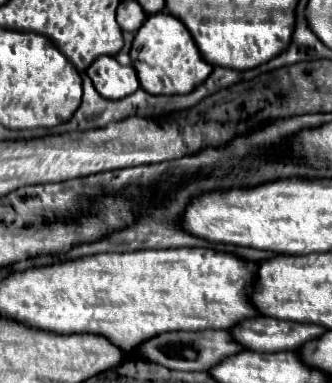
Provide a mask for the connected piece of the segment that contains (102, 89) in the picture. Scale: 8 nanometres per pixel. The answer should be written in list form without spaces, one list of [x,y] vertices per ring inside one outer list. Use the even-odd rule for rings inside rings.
[[[99,57],[87,69],[89,79],[93,81],[99,95],[107,99],[123,99],[139,89],[137,73],[131,65],[119,65],[115,57]]]

